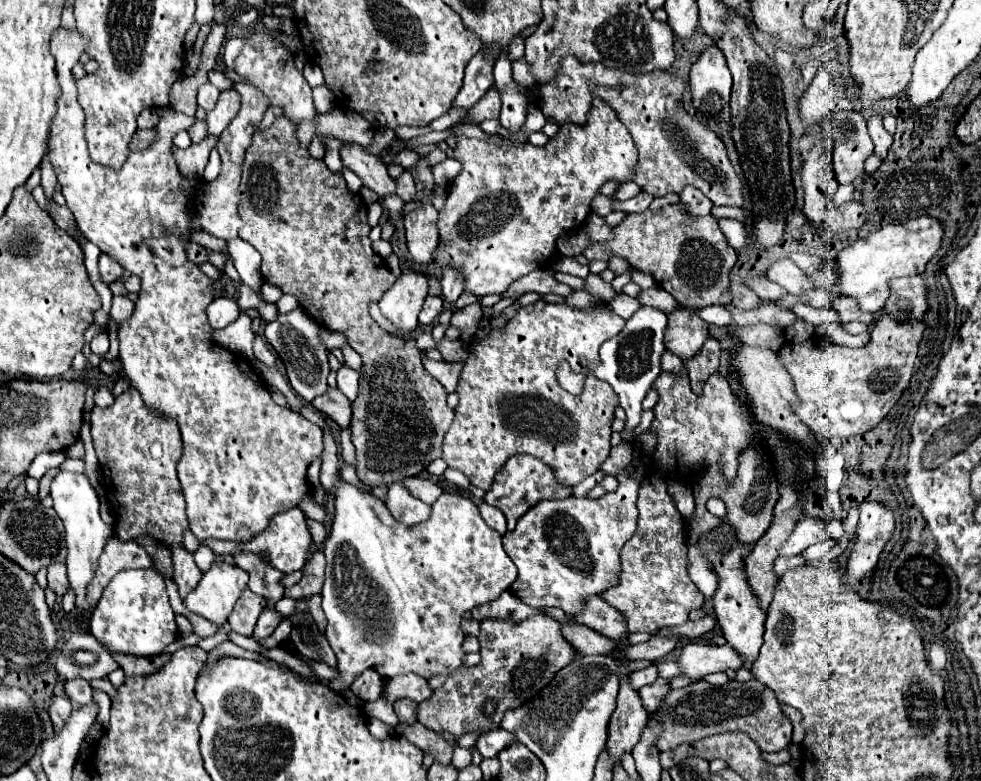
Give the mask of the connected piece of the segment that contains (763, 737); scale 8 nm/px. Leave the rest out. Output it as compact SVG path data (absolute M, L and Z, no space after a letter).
M699 680L687 688L669 692L661 708L655 712L655 718L663 724L663 734L657 742L659 750L675 750L683 742L695 742L707 736L723 732L745 732L755 740L763 752L779 752L791 744L791 722L783 714L781 704L775 698L775 692L763 686L757 680L737 682L729 680L723 686L713 686L705 680Z

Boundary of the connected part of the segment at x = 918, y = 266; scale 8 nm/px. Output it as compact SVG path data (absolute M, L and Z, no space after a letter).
M921 216L915 220L907 220L903 224L889 224L881 230L873 232L869 238L857 240L839 252L839 280L837 284L843 288L845 296L857 298L861 310L877 312L885 306L885 300L891 294L889 280L899 276L917 276L923 274L927 262L939 250L943 240L943 222L931 216Z

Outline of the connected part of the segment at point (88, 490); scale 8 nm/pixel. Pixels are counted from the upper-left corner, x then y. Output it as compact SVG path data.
M61 472L51 482L51 498L53 508L57 516L65 524L65 542L67 542L67 578L69 586L75 592L75 604L81 610L87 610L87 586L95 576L97 560L107 544L107 540L113 536L113 528L107 526L99 516L99 500L95 490L91 488L89 480L83 474L69 474Z

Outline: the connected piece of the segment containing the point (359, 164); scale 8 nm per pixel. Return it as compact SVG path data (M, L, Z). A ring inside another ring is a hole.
M343 142L341 160L361 178L363 186L377 192L379 198L395 194L395 180L387 174L387 166L379 160L379 156L369 156L359 144Z

